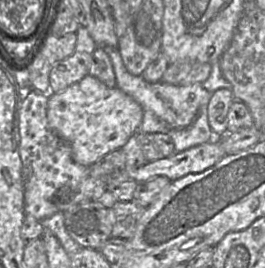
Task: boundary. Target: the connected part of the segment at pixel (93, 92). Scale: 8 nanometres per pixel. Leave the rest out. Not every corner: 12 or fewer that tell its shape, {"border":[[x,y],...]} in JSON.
{"border":[[87,75],[47,118],[91,166],[140,131],[143,109]]}

